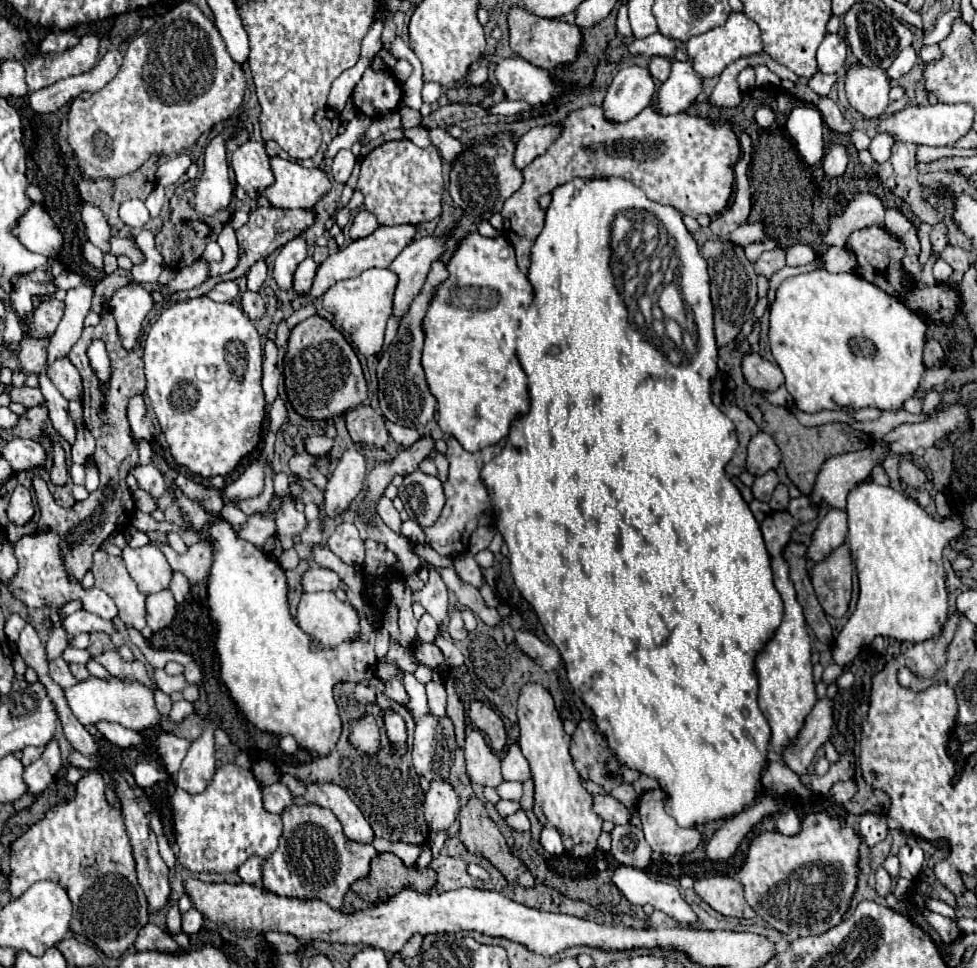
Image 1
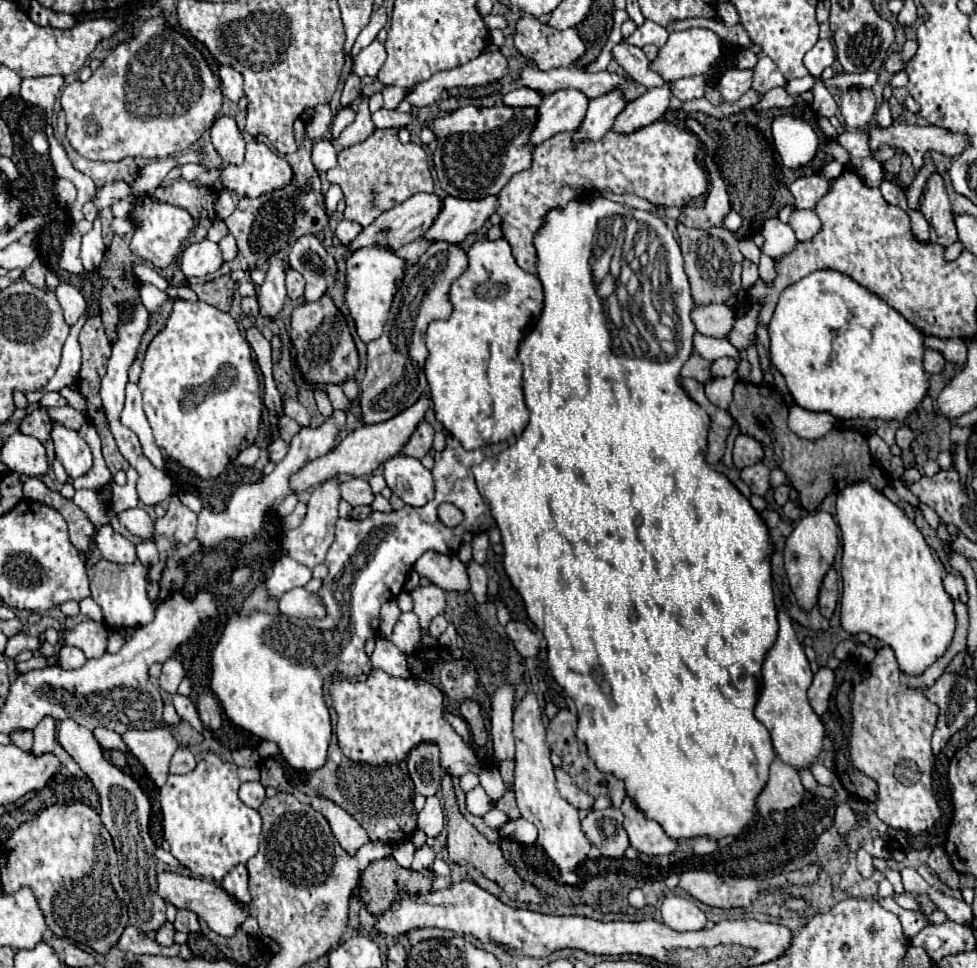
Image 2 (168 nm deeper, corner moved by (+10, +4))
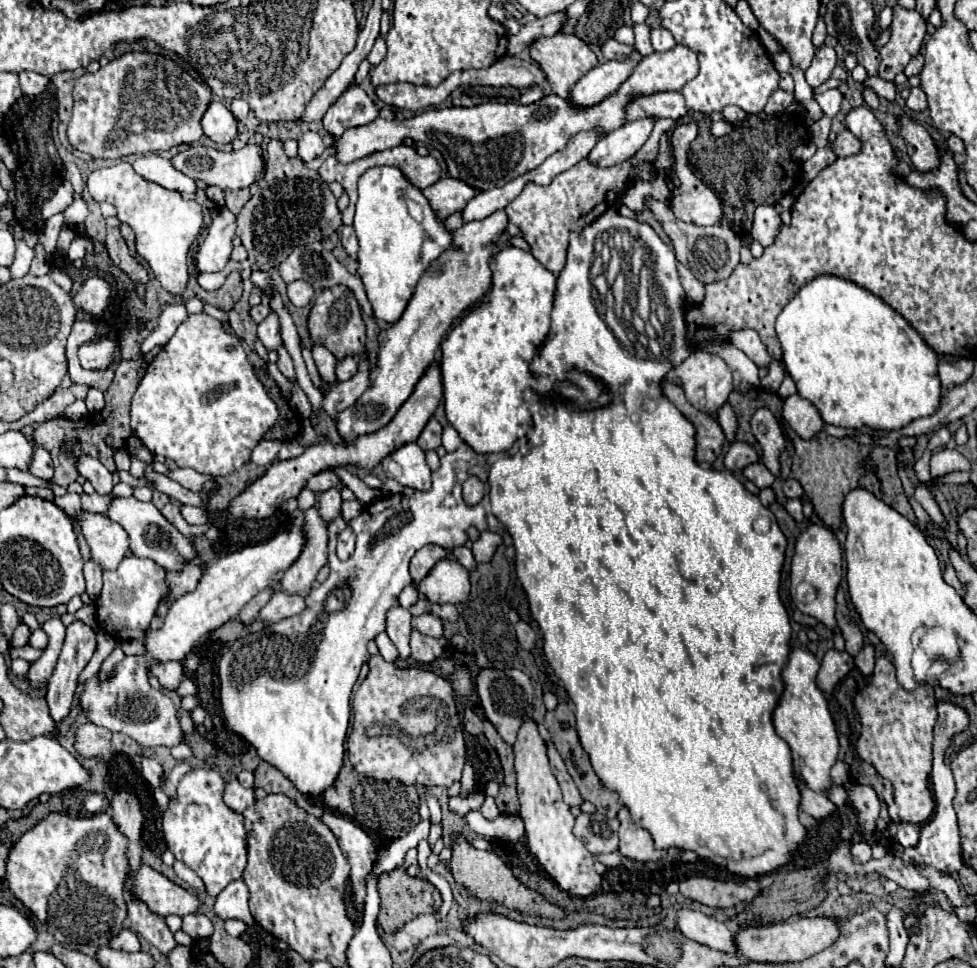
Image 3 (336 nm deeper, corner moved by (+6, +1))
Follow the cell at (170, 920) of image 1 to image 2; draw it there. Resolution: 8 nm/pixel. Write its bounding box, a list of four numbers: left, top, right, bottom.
[156,923,174,947]

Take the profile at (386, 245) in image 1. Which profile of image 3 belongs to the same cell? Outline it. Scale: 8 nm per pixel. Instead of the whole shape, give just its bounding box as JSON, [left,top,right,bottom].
[422,178,478,222]

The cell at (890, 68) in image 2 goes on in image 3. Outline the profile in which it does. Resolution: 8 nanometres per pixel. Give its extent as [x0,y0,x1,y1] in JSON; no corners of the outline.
[878,4,926,80]

